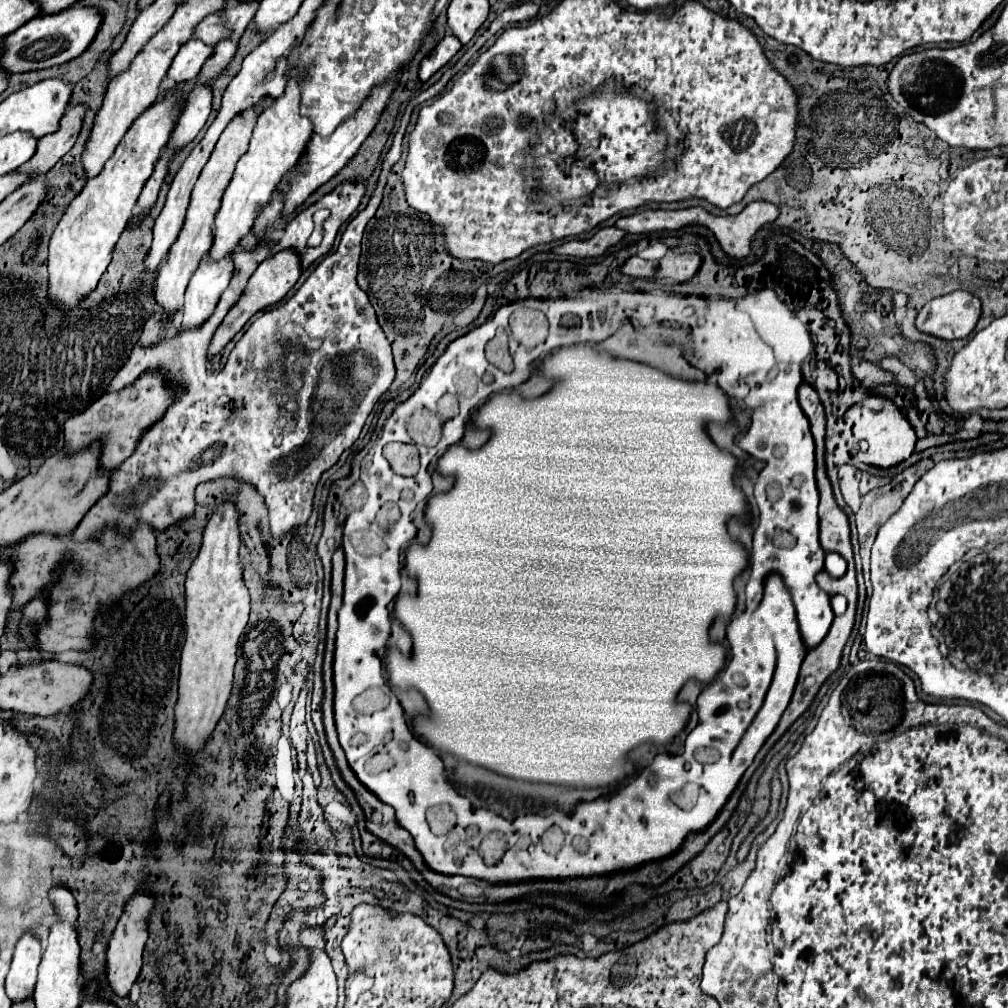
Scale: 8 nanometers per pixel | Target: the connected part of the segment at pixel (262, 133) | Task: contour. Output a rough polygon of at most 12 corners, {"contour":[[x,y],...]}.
{"contour":[[296,81],[254,125],[214,221],[210,259],[250,231],[312,135]]}

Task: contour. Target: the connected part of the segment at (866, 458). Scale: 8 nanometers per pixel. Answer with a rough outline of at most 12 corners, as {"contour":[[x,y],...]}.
{"contour":[[864,395],[844,421],[860,461],[892,467],[918,441],[884,395]]}

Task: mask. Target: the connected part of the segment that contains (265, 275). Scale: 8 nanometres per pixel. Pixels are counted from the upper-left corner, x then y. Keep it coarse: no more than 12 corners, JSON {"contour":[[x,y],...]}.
{"contour":[[296,249],[266,257],[216,329],[216,355],[246,321],[278,303],[302,273]]}

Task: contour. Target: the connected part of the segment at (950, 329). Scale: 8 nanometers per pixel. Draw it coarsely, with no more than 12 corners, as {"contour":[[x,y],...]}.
{"contour":[[968,291],[928,301],[916,327],[940,339],[968,337],[982,301]]}

